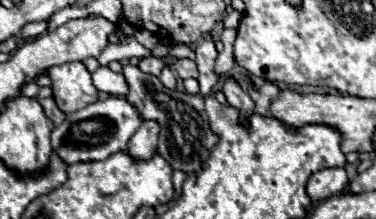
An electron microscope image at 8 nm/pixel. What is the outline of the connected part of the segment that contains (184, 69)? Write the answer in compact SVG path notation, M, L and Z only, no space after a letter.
M171 56L171 62L173 62L173 68L175 68L177 76L181 76L183 80L187 80L187 78L197 78L197 76L199 76L197 64L195 64L193 60L179 60L179 58Z

